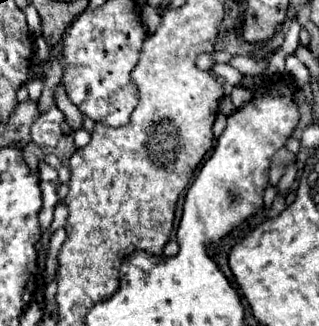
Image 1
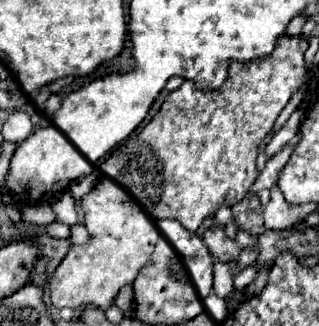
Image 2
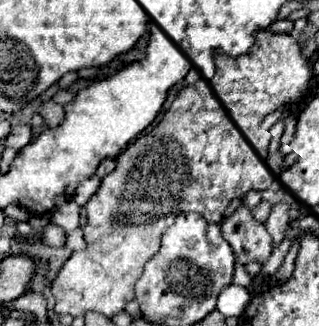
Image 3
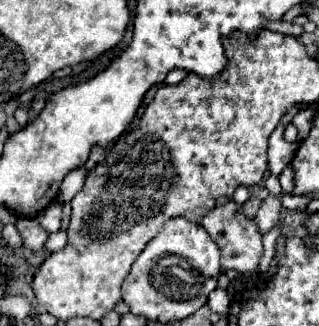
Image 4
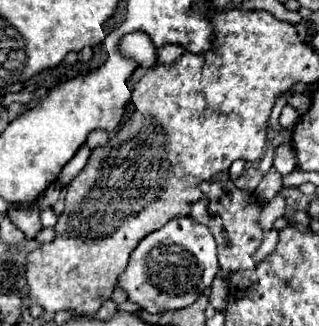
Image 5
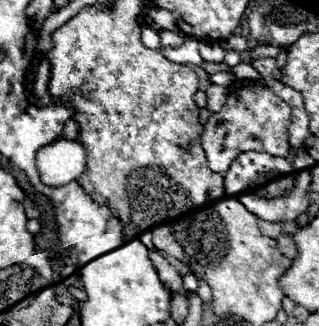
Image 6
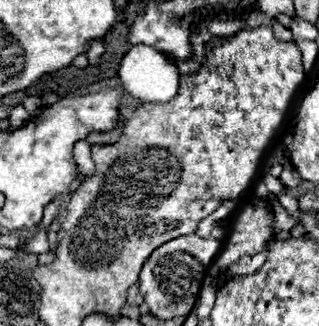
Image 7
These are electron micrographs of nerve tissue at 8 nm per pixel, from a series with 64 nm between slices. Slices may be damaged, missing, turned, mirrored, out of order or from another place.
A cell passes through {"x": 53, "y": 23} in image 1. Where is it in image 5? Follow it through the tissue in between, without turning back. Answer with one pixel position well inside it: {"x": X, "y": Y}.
{"x": 194, "y": 318}

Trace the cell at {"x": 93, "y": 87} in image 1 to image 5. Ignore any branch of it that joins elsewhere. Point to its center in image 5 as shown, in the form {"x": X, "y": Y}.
{"x": 169, "y": 270}

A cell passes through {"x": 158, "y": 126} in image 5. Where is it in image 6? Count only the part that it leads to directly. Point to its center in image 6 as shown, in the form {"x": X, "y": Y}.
{"x": 138, "y": 118}

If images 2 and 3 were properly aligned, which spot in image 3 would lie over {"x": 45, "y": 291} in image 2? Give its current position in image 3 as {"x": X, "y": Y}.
{"x": 51, "y": 297}

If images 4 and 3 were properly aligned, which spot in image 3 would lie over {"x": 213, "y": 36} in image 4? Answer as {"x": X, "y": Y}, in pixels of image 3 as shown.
{"x": 196, "y": 39}

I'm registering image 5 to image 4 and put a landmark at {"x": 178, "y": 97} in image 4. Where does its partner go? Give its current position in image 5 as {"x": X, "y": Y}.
{"x": 174, "y": 78}

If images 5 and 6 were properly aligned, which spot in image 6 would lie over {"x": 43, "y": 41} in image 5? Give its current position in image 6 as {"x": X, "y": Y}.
{"x": 11, "y": 251}

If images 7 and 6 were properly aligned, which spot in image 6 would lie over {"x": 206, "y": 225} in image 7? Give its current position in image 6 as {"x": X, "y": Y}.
{"x": 218, "y": 166}

